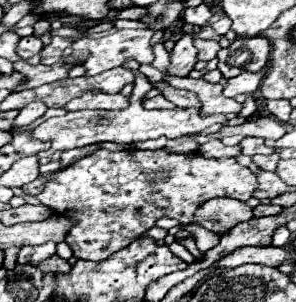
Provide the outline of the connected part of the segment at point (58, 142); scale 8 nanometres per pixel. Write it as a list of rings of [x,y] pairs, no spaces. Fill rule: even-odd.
[[[129,60],[123,67],[133,70],[136,75],[129,108],[125,108],[125,110],[79,110],[79,112],[67,112],[65,116],[59,116],[59,118],[45,120],[43,124],[39,124],[31,130],[31,136],[35,140],[51,144],[51,148],[47,152],[41,152],[39,158],[41,156],[51,158],[55,152],[63,152],[69,148],[83,148],[83,146],[107,142],[107,140],[119,142],[119,144],[135,144],[139,140],[149,140],[149,138],[159,138],[159,136],[179,138],[185,134],[197,134],[215,122],[227,124],[227,118],[223,114],[201,118],[197,108],[173,108],[173,110],[147,110],[147,108],[143,108],[144,95],[153,86],[139,71],[140,64],[137,61]]]

